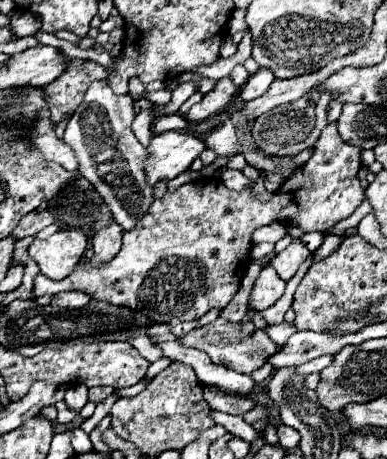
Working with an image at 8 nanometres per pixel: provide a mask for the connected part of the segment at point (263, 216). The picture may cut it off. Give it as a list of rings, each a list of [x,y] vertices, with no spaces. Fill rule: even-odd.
[[[328,124],[314,144],[310,160],[294,170],[286,180],[286,190],[276,190],[270,202],[258,202],[250,190],[234,192],[218,178],[200,178],[196,180],[198,184],[188,182],[150,204],[150,212],[138,220],[132,232],[124,232],[122,250],[114,260],[100,268],[80,262],[64,280],[50,280],[38,274],[34,296],[52,296],[72,288],[114,306],[146,310],[160,324],[176,326],[198,320],[212,308],[222,310],[238,292],[248,268],[250,238],[256,228],[276,220],[300,226],[306,232],[326,232],[336,222],[348,218],[364,200],[358,180],[360,164],[360,150],[344,144],[336,124]]]

